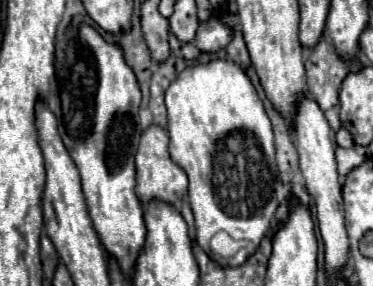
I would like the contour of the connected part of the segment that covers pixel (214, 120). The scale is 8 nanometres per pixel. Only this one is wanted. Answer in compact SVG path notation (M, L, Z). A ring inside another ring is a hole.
M214 58L206 64L194 64L182 70L166 90L168 108L168 134L170 134L170 156L184 168L190 178L188 196L196 218L196 240L206 254L222 266L240 266L260 244L270 228L272 216L276 214L276 158L274 158L274 136L266 110L258 98L256 88L246 76L244 68L234 60ZM216 232L228 232L234 240L242 240L242 248L234 258L222 258L210 248L210 238Z

